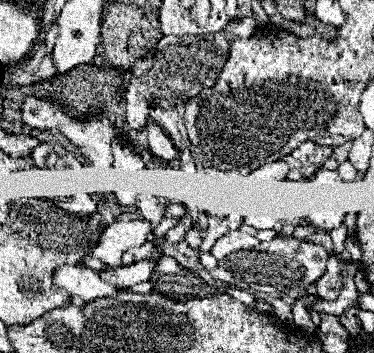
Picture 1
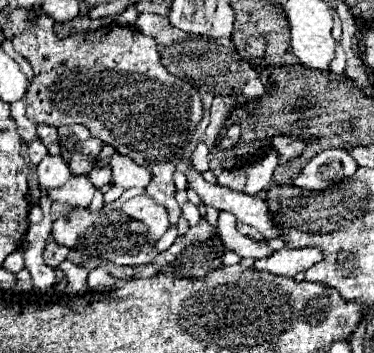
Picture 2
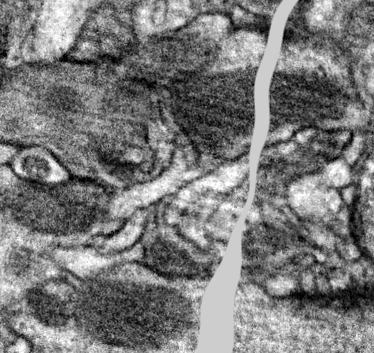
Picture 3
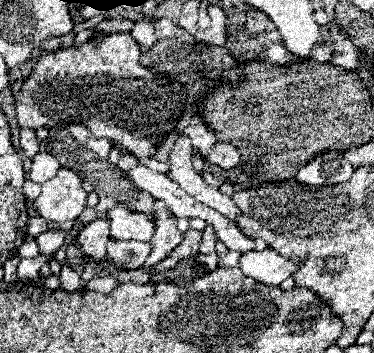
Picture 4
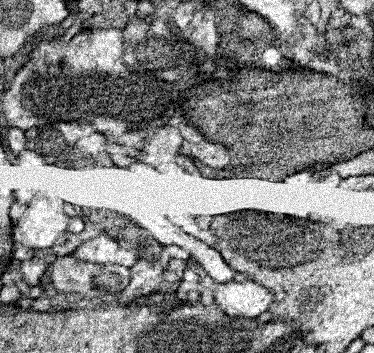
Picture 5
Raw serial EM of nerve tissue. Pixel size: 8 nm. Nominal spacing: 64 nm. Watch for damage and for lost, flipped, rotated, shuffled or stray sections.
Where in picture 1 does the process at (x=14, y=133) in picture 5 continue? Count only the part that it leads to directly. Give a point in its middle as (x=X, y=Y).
(x=347, y=171)

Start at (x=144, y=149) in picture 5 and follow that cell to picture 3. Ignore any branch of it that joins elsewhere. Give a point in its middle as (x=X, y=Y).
(x=144, y=196)

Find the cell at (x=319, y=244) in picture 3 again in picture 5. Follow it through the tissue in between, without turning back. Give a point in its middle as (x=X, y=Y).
(x=32, y=271)

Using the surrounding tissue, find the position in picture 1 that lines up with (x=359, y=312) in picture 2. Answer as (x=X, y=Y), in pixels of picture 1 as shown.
(x=21, y=340)

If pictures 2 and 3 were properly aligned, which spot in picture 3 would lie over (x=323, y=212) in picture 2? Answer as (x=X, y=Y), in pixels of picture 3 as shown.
(x=44, y=210)

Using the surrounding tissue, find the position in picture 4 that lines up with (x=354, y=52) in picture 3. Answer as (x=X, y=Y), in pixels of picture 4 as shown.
(x=25, y=50)

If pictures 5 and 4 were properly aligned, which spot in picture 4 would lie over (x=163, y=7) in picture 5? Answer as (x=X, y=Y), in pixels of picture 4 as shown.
(x=167, y=9)

